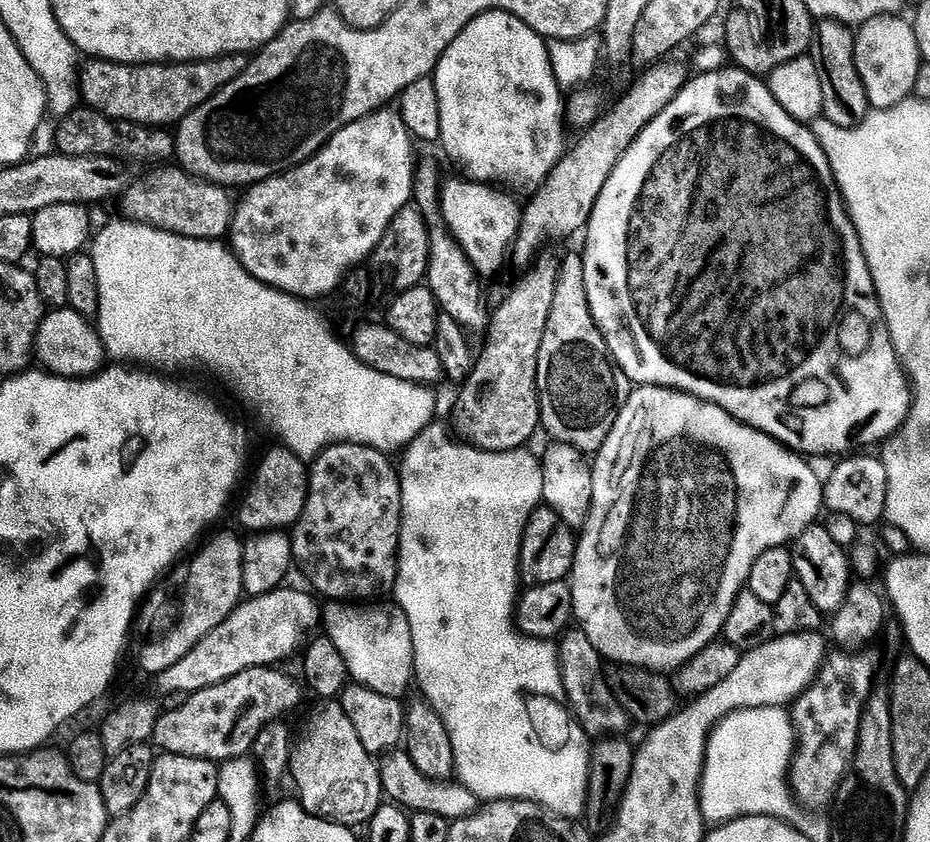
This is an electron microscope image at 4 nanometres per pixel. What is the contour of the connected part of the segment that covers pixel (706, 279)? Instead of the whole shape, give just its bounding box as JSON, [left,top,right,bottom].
[582,67,914,458]

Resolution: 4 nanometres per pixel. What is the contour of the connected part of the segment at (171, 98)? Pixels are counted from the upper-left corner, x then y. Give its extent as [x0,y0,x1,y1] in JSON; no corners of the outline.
[78,55,246,126]

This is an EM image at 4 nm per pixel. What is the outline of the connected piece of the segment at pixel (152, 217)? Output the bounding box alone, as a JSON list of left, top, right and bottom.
[131,170,233,241]

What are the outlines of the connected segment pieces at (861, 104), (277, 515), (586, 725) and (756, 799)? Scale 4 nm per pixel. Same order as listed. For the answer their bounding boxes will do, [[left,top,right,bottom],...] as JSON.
[[810,20,870,128],[240,446,309,534],[558,630,630,738],[700,708,798,826]]

